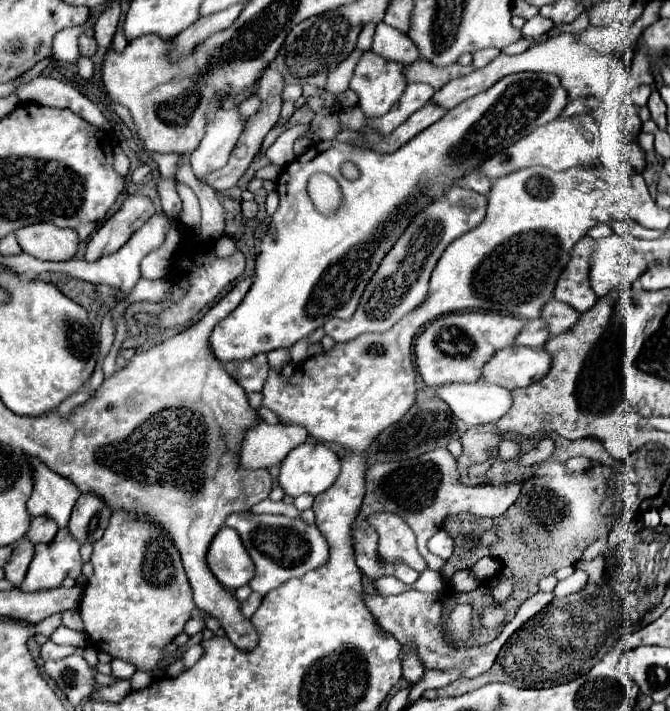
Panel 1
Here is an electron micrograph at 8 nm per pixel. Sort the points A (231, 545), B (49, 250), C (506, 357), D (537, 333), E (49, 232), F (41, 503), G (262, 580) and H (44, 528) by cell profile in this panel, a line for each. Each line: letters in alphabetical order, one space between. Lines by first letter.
A
B E
C
D
F
G
H

